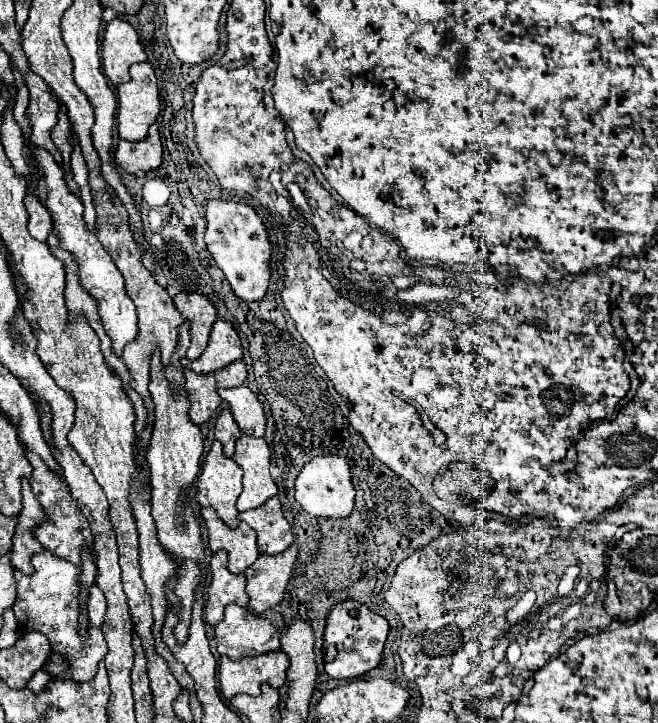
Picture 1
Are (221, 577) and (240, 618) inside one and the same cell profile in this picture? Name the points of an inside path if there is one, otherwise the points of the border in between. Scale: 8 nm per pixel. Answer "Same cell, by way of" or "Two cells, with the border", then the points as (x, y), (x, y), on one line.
Two cells, with the border (214, 626), (217, 625), (224, 618), (224, 611), (226, 610), (226, 607), (228, 605), (236, 604), (240, 605), (240, 607), (248, 608)

